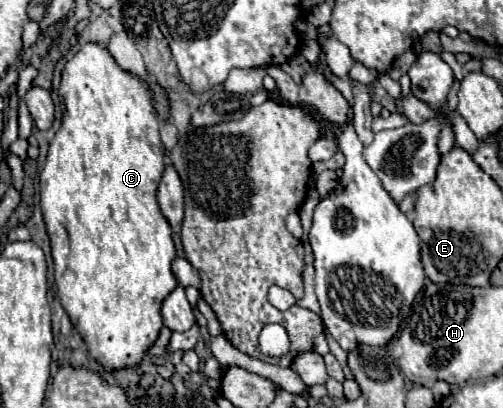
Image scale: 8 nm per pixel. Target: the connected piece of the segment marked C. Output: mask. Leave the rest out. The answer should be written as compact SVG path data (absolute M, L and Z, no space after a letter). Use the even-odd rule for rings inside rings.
M96 43L84 45L64 67L62 71L62 83L60 83L60 95L64 97L64 117L62 117L62 127L58 129L56 137L50 143L50 151L46 157L46 165L40 173L40 205L46 221L46 229L50 235L52 243L52 259L54 259L54 275L56 275L56 287L58 287L58 297L60 303L70 317L72 325L78 329L82 339L88 343L90 355L106 369L106 371L118 371L120 367L136 367L142 363L144 355L148 353L148 347L158 339L160 329L162 329L162 315L160 307L162 301L178 287L178 281L172 273L172 261L176 259L176 249L172 241L172 229L168 219L164 219L158 201L156 201L156 189L164 173L164 145L160 141L158 133L158 119L150 101L150 93L144 89L144 81L122 71L118 63L112 59L112 55Z

